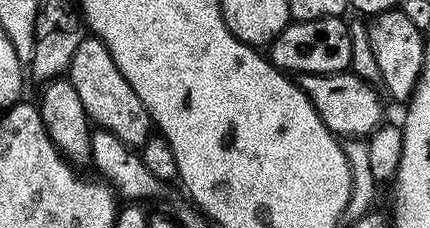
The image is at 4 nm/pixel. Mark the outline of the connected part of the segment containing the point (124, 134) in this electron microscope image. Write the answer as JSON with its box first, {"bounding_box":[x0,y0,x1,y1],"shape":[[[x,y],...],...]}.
{"bounding_box":[66,34,154,146],"shape":[[[88,34],[82,42],[78,42],[78,50],[74,50],[74,58],[70,62],[66,79],[73,84],[85,107],[85,114],[96,128],[104,128],[129,146],[141,146],[147,142],[154,125],[148,117],[146,106],[130,90],[130,82],[122,78],[122,70],[114,66],[114,58],[110,58],[110,50],[102,41]]]}

